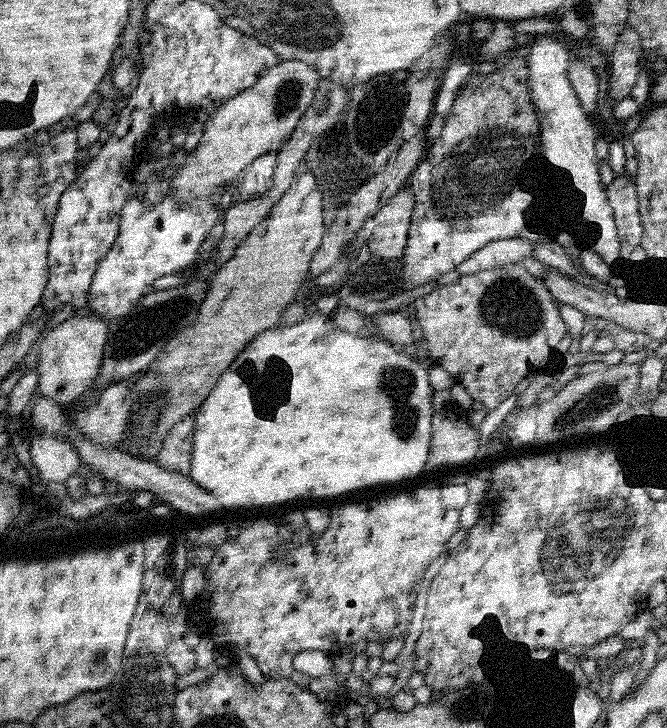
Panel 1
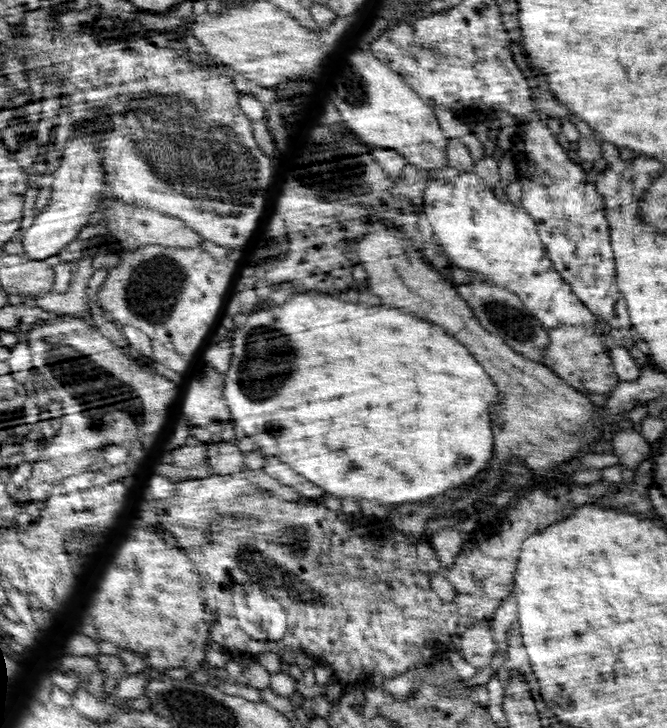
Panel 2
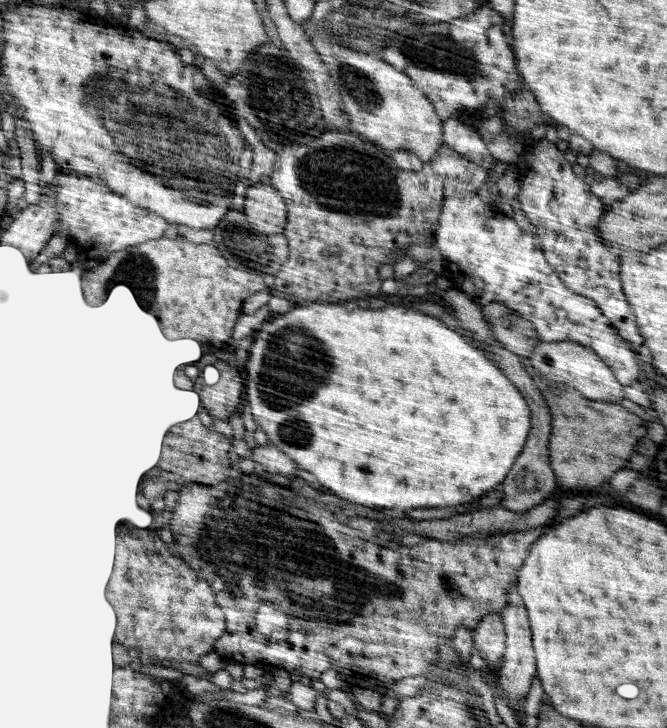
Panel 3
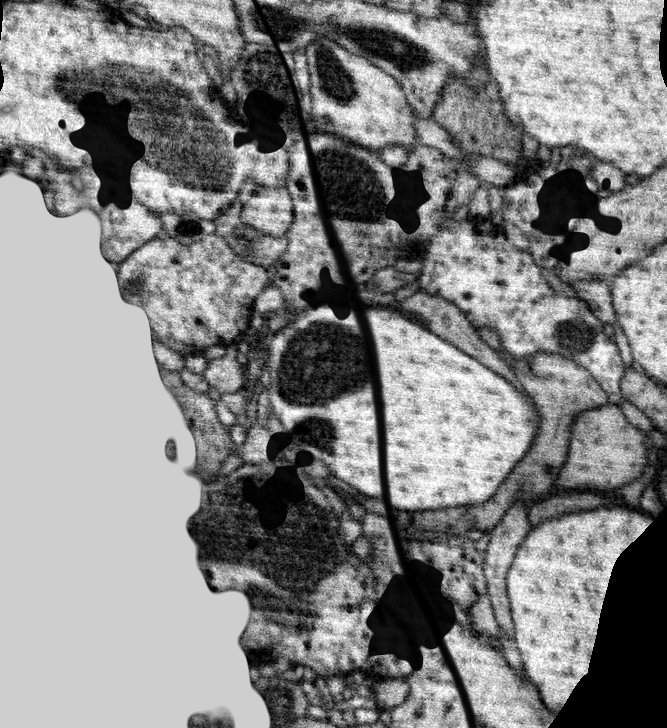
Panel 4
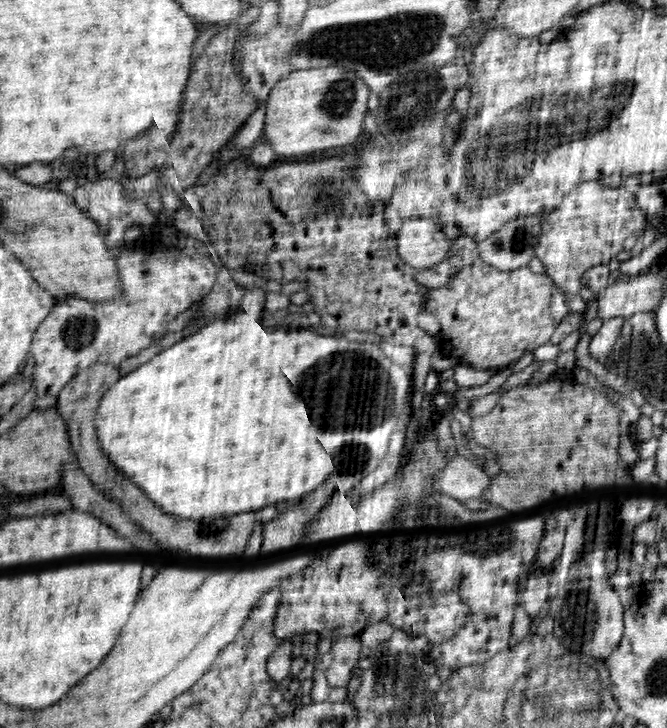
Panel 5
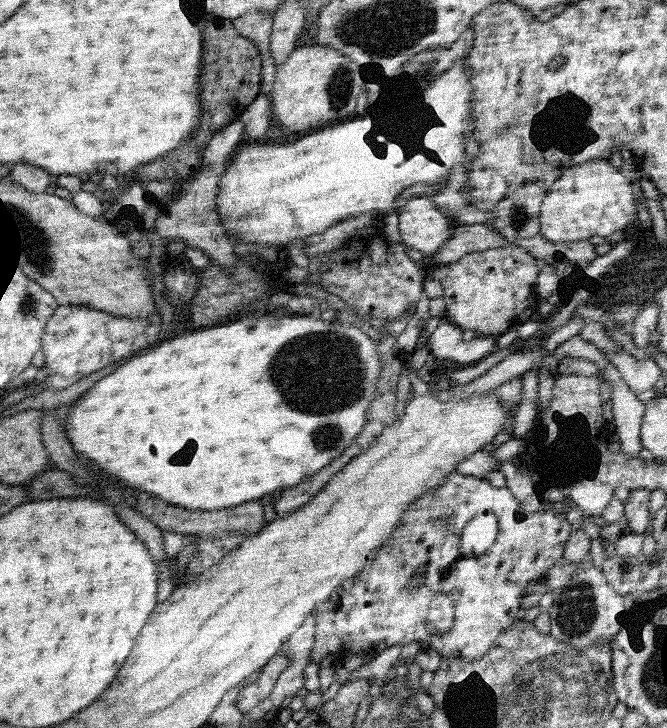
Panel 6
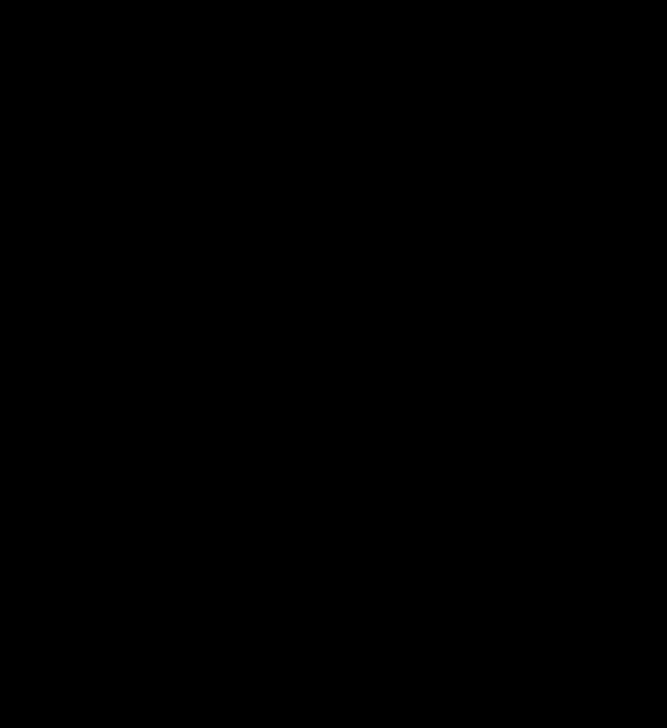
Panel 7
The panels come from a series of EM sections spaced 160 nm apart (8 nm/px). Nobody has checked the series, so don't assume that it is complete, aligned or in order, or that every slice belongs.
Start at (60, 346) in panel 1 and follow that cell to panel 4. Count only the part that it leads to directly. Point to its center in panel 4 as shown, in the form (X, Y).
(561, 390)

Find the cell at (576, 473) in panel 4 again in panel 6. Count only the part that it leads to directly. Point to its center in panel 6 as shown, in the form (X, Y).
(11, 451)

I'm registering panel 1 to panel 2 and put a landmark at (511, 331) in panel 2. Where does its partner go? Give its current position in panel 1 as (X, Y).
(152, 337)

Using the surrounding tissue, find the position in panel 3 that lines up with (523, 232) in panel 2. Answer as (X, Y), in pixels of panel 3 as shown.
(531, 236)

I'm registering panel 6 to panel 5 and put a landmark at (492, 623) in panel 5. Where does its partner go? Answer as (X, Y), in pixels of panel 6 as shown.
(489, 626)

